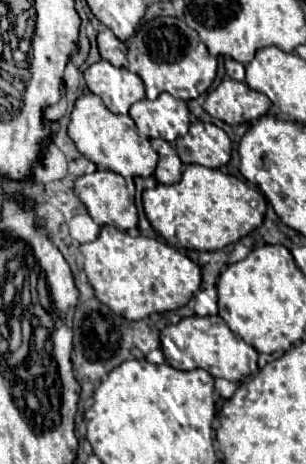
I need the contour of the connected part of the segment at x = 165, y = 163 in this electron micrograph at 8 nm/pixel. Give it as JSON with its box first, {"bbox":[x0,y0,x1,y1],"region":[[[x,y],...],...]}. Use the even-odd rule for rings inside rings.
{"bbox":[151,140,183,184],"region":[[[151,140],[151,146],[159,154],[159,164],[155,170],[155,180],[161,184],[177,184],[181,180],[183,162],[177,156],[177,150],[165,140]]]}

